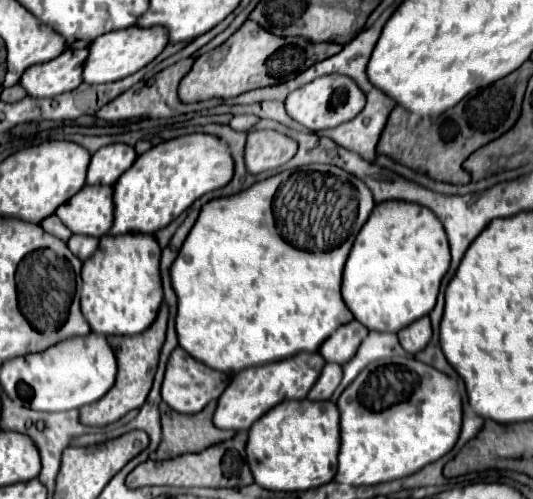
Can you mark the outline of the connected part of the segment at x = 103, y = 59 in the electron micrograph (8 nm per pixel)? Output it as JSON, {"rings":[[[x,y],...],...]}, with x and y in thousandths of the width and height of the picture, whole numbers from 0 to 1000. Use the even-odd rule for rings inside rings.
{"rings":[[[285,52],[285,56],[229,56],[218,64],[203,64],[184,72],[169,92],[169,112],[158,128],[158,164],[161,168],[195,168],[210,160],[229,160],[274,128],[281,128],[315,88],[315,60],[308,52]]]}

